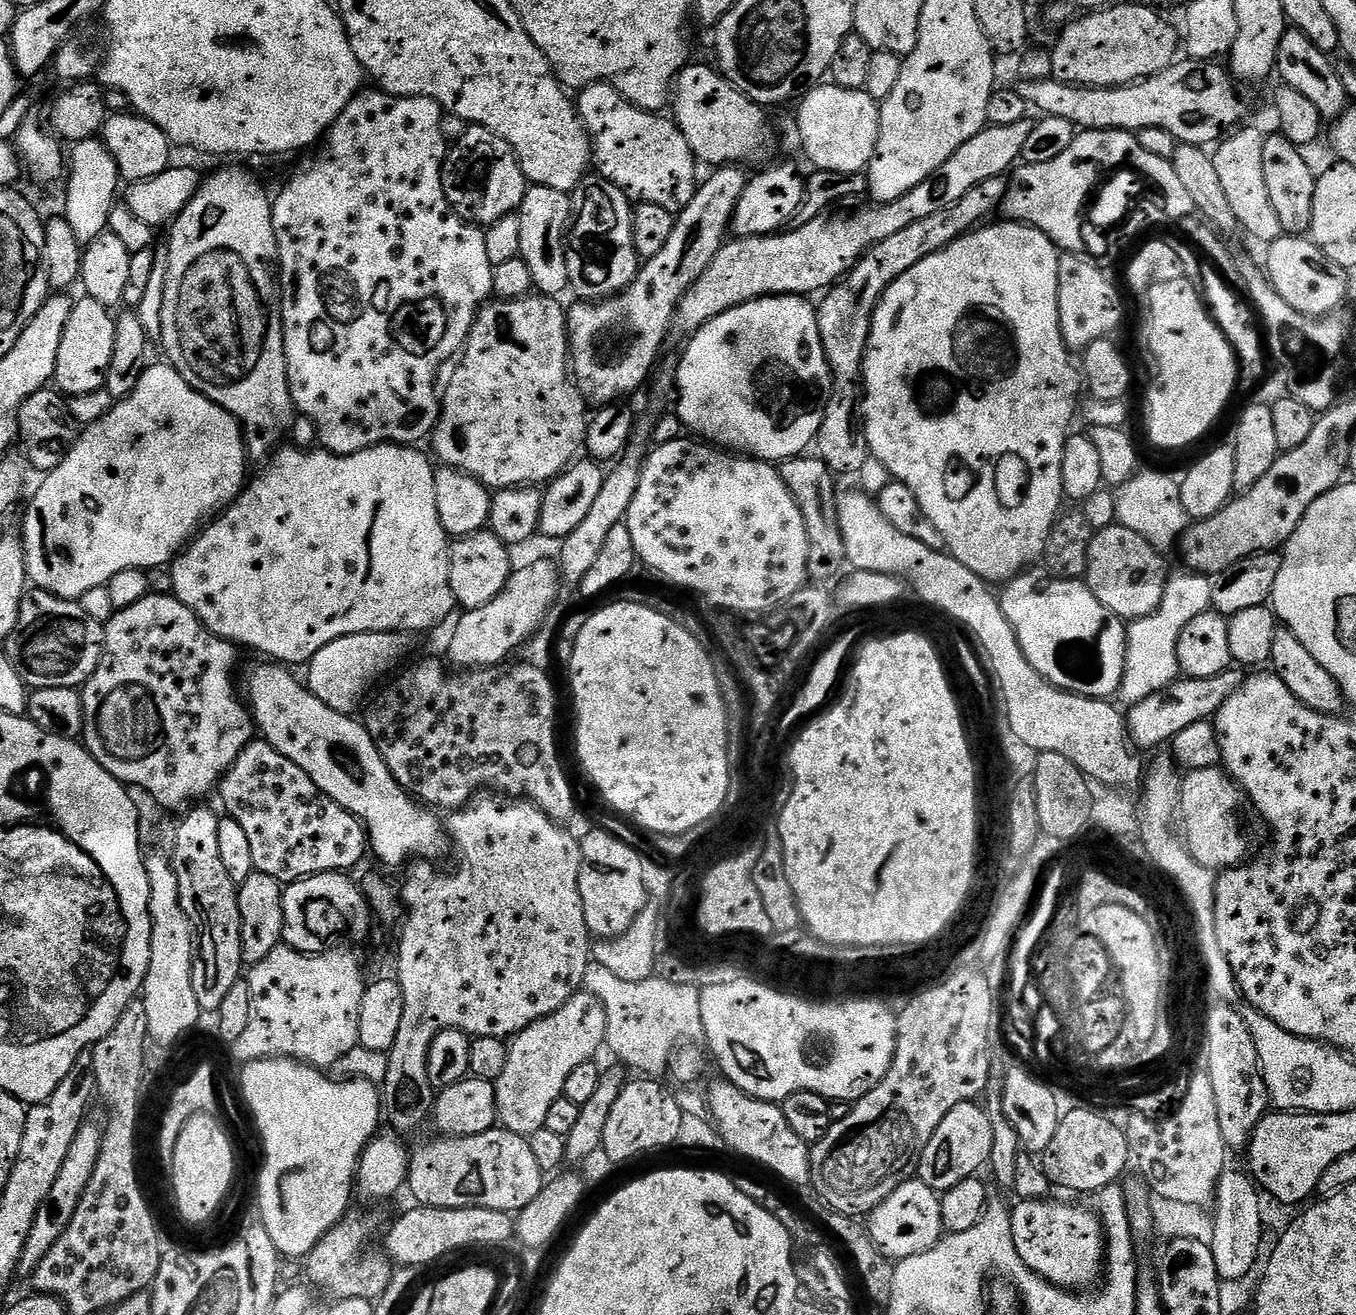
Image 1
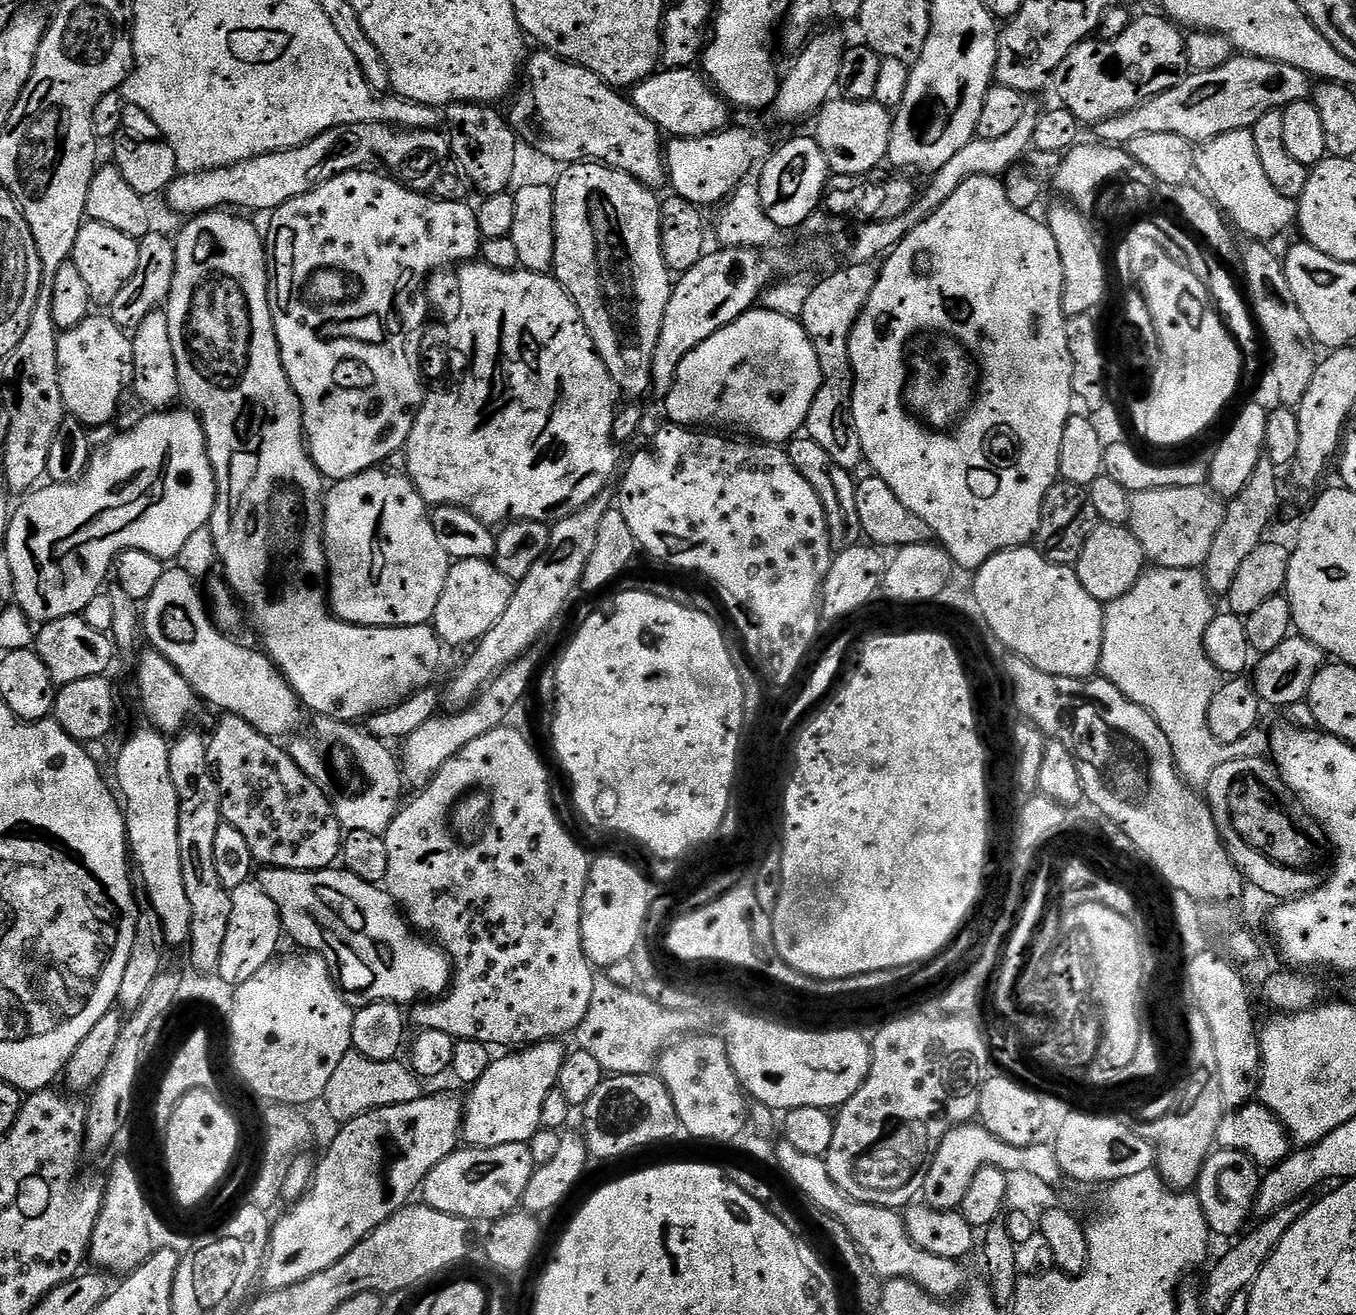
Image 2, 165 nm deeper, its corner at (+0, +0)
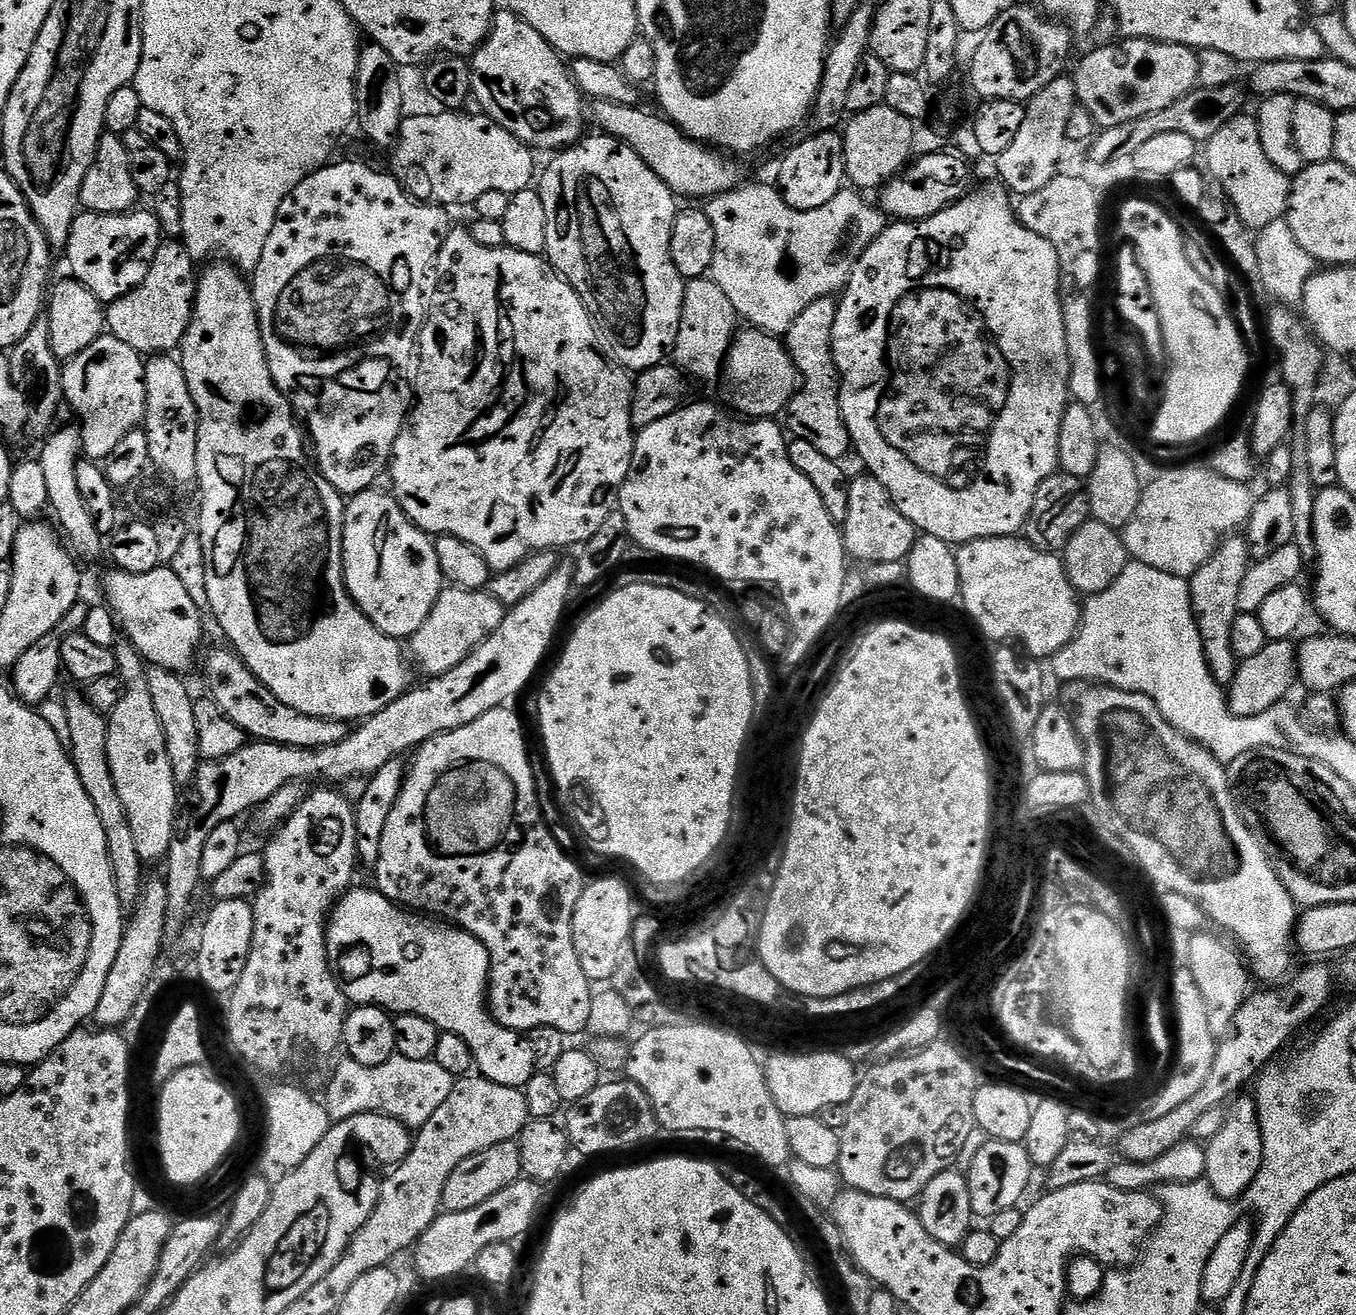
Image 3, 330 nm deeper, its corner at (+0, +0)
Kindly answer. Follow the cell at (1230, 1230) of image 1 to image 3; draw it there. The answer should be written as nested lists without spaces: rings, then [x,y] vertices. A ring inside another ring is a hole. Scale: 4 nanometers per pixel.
[[[1251,1095],[1243,1096],[1231,1101],[1226,1112],[1224,1128],[1218,1130],[1218,1134],[1214,1134],[1214,1138],[1207,1141],[1204,1148],[1206,1182],[1216,1196],[1233,1202],[1239,1201],[1254,1182],[1254,1178],[1258,1178],[1258,1170],[1264,1157],[1260,1119],[1256,1117],[1256,1101]]]

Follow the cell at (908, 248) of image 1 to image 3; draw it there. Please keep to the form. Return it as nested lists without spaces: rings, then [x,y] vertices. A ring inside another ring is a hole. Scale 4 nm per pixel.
[[[830,296],[810,302],[790,326],[786,334],[786,347],[796,367],[798,387],[786,409],[786,428],[795,439],[810,442],[826,458],[839,460],[852,448],[852,439],[840,409],[840,371],[832,353],[832,335],[837,301]]]

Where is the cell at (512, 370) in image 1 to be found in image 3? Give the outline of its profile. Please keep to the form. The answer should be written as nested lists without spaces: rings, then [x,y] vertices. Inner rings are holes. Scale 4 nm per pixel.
[[[453,227],[440,248],[438,257],[438,265],[439,264],[440,272],[444,275],[444,293],[441,294],[440,301],[433,306],[432,313],[429,314],[428,321],[425,322],[424,329],[420,332],[420,373],[417,374],[416,380],[414,376],[414,403],[411,405],[408,413],[408,423],[405,424],[403,430],[400,431],[398,438],[394,442],[394,450],[392,451],[390,461],[390,476],[392,472],[393,488],[391,488],[391,491],[394,493],[397,502],[402,506],[402,510],[405,514],[407,514],[421,530],[427,532],[428,535],[433,538],[437,536],[462,538],[462,542],[474,546],[474,550],[478,550],[478,554],[482,554],[482,558],[486,558],[486,562],[491,566],[493,573],[505,572],[514,566],[518,566],[527,556],[531,556],[534,552],[551,552],[553,550],[561,550],[560,548],[568,548],[571,544],[577,544],[577,546],[587,544],[590,538],[594,538],[594,534],[598,534],[602,522],[606,522],[606,518],[610,518],[610,514],[617,511],[620,488],[628,481],[628,475],[630,474],[630,462],[634,454],[634,446],[636,445],[636,432],[632,426],[633,377],[629,375],[627,371],[617,370],[613,367],[609,357],[605,355],[599,347],[597,347],[598,349],[595,348],[595,344],[598,344],[596,325],[593,324],[592,316],[586,310],[582,298],[578,298],[578,294],[575,290],[564,281],[563,276],[557,274],[555,268],[548,263],[543,255],[522,254],[518,250],[507,246],[503,248],[482,246],[478,242],[474,242],[471,231],[469,231],[467,227]]]

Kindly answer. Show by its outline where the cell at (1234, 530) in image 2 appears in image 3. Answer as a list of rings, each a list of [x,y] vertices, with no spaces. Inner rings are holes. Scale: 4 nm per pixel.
[[[1233,534],[1221,542],[1216,553],[1190,578],[1190,598],[1198,634],[1202,634],[1202,650],[1214,678],[1221,686],[1231,684],[1238,667],[1230,634],[1234,631],[1236,617],[1241,615],[1238,610],[1238,593],[1242,587],[1242,578],[1246,578],[1249,563],[1247,539],[1243,535]]]

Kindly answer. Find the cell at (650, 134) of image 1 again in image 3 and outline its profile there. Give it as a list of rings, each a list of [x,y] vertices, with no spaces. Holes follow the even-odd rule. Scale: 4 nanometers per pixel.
[[[511,10],[497,11],[496,17],[492,19],[492,29],[484,43],[472,53],[470,57],[470,67],[472,69],[472,96],[481,104],[483,115],[488,116],[494,122],[498,122],[498,126],[502,126],[506,130],[510,130],[510,134],[514,134],[520,141],[527,144],[533,150],[539,148],[556,148],[552,150],[563,150],[579,141],[585,135],[584,120],[586,124],[586,97],[581,92],[580,87],[572,80],[572,74],[569,65],[566,63],[565,57],[561,56],[556,49],[550,46],[550,42],[546,42],[546,38],[542,38],[542,34],[538,34],[538,30],[534,30],[534,26],[530,26],[520,16]]]

